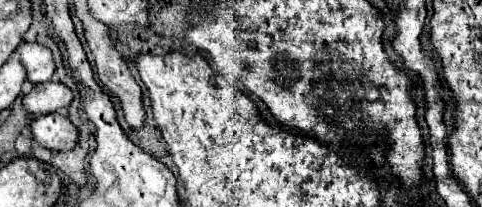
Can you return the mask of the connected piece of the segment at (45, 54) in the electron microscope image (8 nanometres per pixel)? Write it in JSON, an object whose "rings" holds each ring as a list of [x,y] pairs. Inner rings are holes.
{"rings":[[[22,43],[18,47],[18,57],[28,71],[28,81],[46,83],[52,79],[56,65],[50,49],[40,43]]]}

